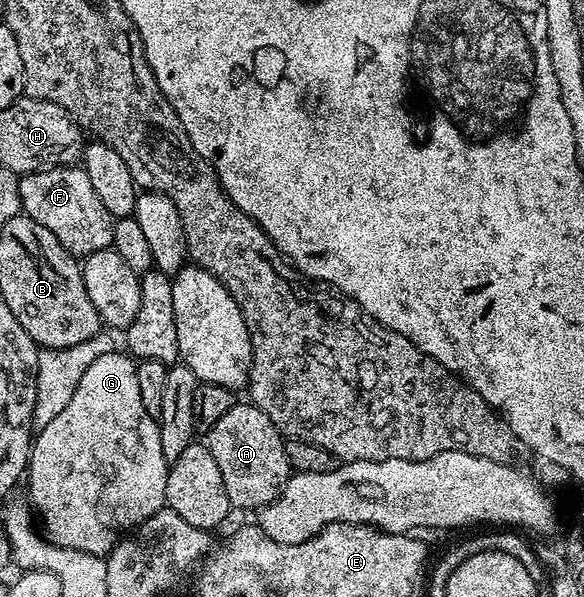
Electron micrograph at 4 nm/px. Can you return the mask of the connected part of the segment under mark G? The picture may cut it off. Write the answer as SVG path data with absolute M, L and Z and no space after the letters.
M122 350L97 356L92 366L84 370L84 378L80 378L68 406L48 426L37 429L33 437L28 465L29 503L51 544L105 557L124 534L152 518L165 505L168 465L164 450L160 450L157 419L140 402L137 369L135 357Z

